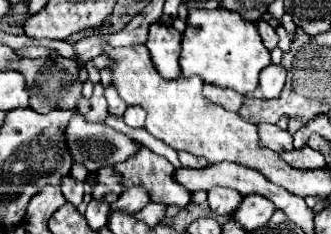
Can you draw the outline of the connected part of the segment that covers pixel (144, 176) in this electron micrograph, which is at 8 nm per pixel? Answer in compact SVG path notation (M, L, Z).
M141 147L133 157L127 161L115 165L117 173L121 173L121 179L125 181L125 189L133 185L143 185L149 193L151 203L163 203L163 205L177 205L179 209L185 209L189 205L189 193L187 189L181 189L177 181L173 181L173 165L161 157L155 155L151 149Z

